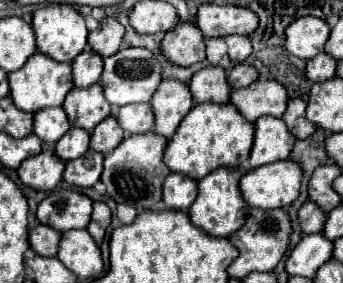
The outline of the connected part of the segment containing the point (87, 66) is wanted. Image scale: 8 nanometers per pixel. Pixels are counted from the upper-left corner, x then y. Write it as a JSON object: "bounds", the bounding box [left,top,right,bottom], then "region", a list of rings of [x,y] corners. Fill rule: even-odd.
{"bounds":[71,50,103,88],"region":[[[83,50],[79,56],[75,56],[71,68],[75,88],[89,88],[99,82],[99,76],[103,72],[103,58],[91,50]]]}

